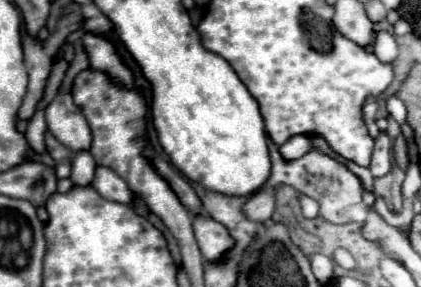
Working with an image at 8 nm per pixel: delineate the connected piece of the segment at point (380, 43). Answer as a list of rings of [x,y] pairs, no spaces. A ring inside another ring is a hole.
[[[377,32],[375,44],[373,44],[373,54],[383,62],[383,64],[393,64],[397,58],[397,44],[393,34],[389,32]]]

